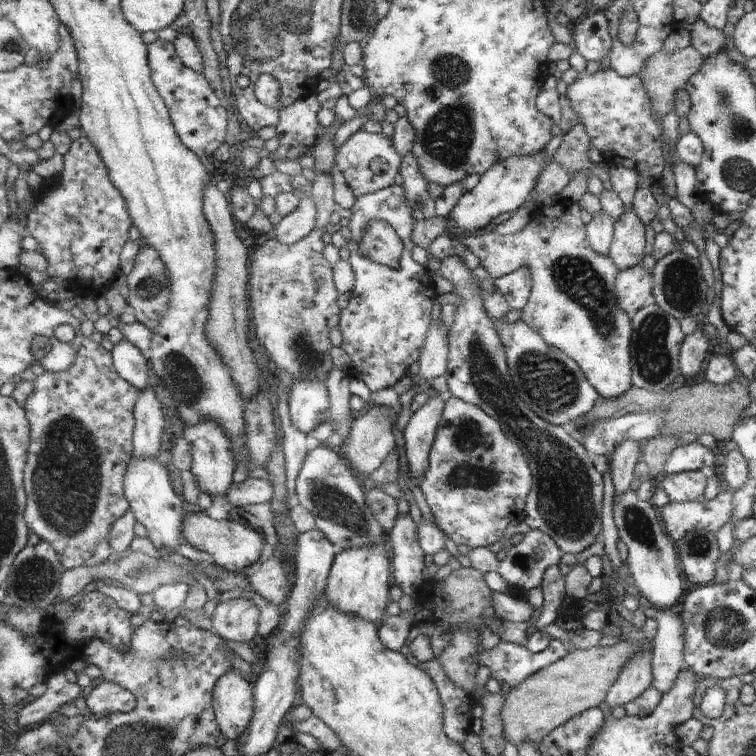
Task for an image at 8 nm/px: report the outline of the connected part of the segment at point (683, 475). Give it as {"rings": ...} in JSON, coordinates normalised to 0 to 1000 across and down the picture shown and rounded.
{"rings":[[[925,623],[898,624],[873,630],[868,643],[873,644],[886,663],[894,665],[921,663],[933,646],[933,628]]]}

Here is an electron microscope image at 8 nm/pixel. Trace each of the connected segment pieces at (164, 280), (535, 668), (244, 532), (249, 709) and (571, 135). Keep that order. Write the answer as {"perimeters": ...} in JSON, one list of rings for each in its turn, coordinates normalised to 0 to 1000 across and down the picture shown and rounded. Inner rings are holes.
{"perimeters":[[[[190,319],[185,320],[185,328],[179,339],[177,353],[168,365],[171,382],[169,401],[177,411],[180,422],[187,427],[205,437],[221,418],[221,407],[226,407],[226,357],[210,333]]],[[[730,845],[726,854],[713,864],[705,864],[694,854],[661,848],[649,860],[634,862],[634,878],[644,881],[649,896],[677,913],[751,865],[738,845]]],[[[270,676],[245,680],[242,712],[243,718],[259,725],[266,734],[272,734],[288,749],[307,757],[319,757],[332,746],[345,743],[349,739],[347,730],[354,726],[351,708],[345,701],[337,701],[316,690],[306,690],[306,687],[300,685],[287,688]]],[[[307,885],[290,897],[283,910],[282,937],[290,963],[300,979],[313,979],[336,950],[336,907],[323,899],[315,885]]],[[[761,163],[754,171],[750,171],[731,213],[739,214],[753,228],[766,228],[771,222],[784,222],[784,214],[779,212],[779,196],[782,193],[783,183],[776,175],[775,167]]]]}

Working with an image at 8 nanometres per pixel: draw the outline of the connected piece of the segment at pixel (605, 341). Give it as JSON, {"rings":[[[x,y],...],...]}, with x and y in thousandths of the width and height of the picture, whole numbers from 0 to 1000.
{"rings":[[[742,263],[737,272],[716,270],[702,286],[701,292],[680,311],[660,311],[655,306],[635,312],[602,312],[587,307],[587,312],[601,315],[614,323],[634,341],[634,349],[640,352],[647,365],[667,366],[687,354],[697,353],[705,365],[704,388],[700,399],[689,411],[689,421],[713,440],[728,456],[739,459],[759,474],[775,493],[782,508],[791,515],[796,526],[816,526],[824,519],[832,517],[832,442],[835,431],[829,415],[817,405],[815,396],[813,369],[817,368],[817,354],[807,340],[792,335],[776,312],[774,294],[769,291],[770,275],[761,266]]]}

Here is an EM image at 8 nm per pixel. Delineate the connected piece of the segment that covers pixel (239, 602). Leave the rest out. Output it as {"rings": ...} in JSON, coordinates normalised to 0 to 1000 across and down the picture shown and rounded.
{"rings":[[[316,790],[284,803],[279,831],[300,847],[325,851],[343,840],[344,820],[345,807],[337,796]]]}

